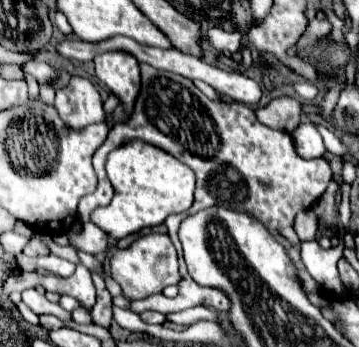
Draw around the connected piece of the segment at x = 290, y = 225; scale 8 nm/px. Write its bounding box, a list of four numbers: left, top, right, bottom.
[78,63,332,313]

